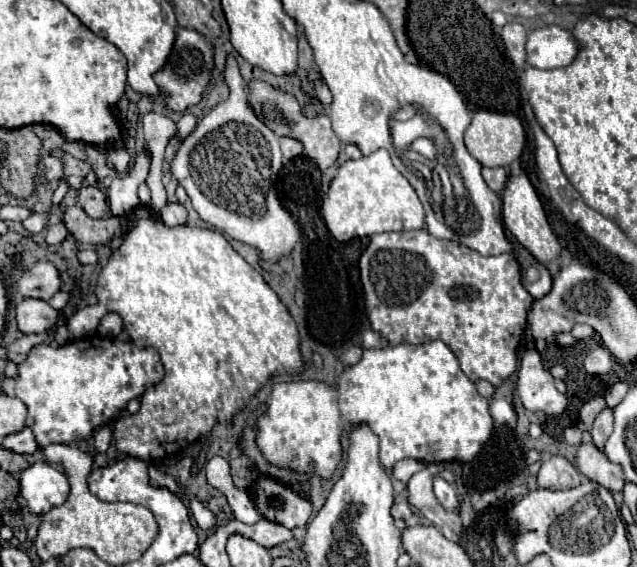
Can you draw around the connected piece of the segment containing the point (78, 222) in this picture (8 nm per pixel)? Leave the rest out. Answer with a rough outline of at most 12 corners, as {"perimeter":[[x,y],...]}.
{"perimeter":[[82,207],[62,213],[68,233],[84,245],[106,243],[126,217],[90,219]]}

